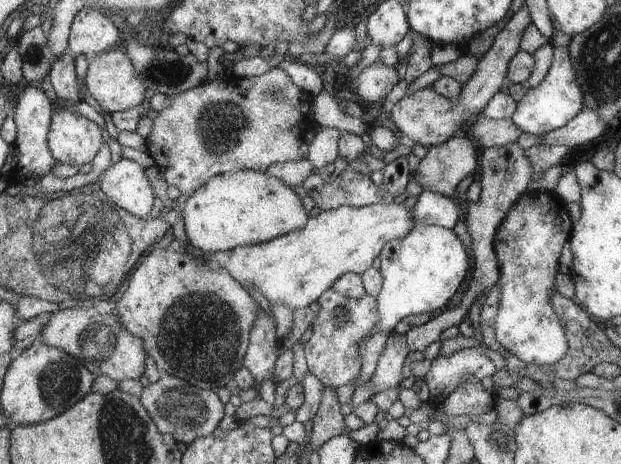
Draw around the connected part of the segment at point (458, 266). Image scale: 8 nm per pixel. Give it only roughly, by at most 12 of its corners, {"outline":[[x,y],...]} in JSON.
{"outline":[[412,228],[383,245],[377,295],[389,335],[433,316],[458,291],[468,257],[454,231]]}

